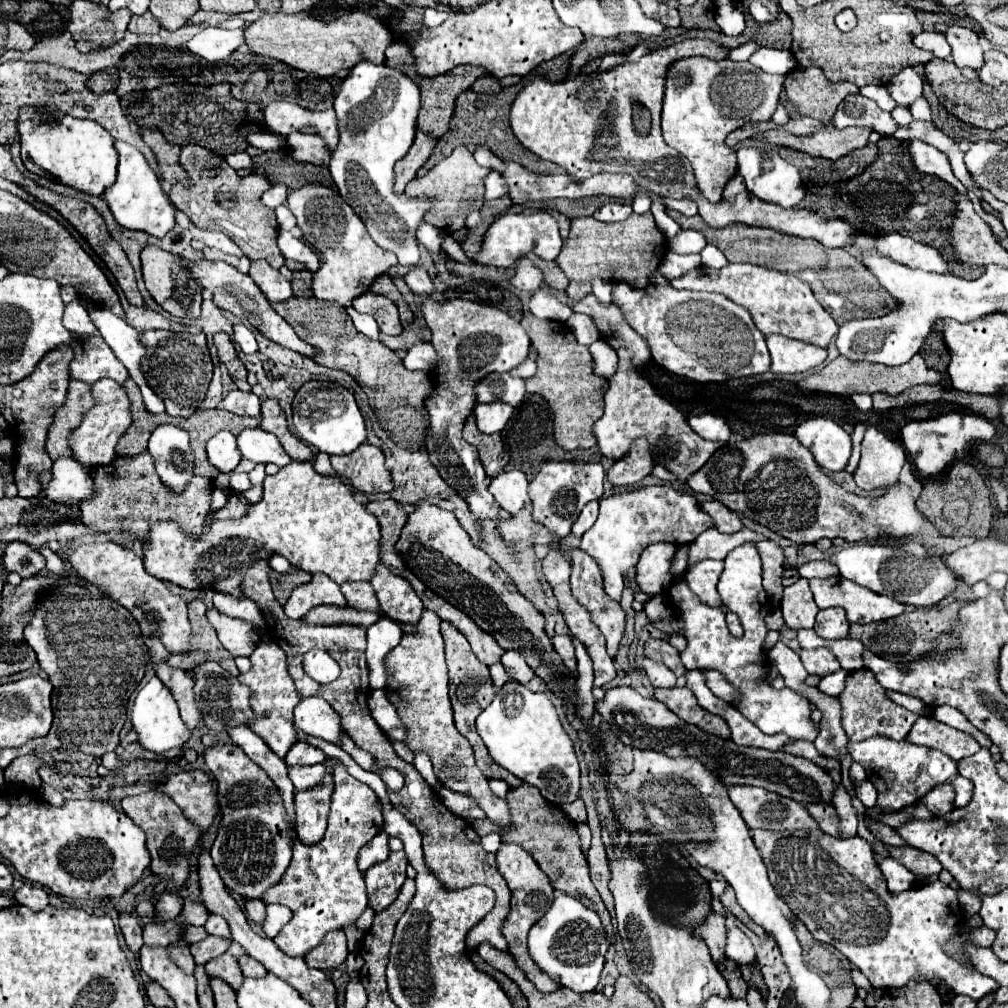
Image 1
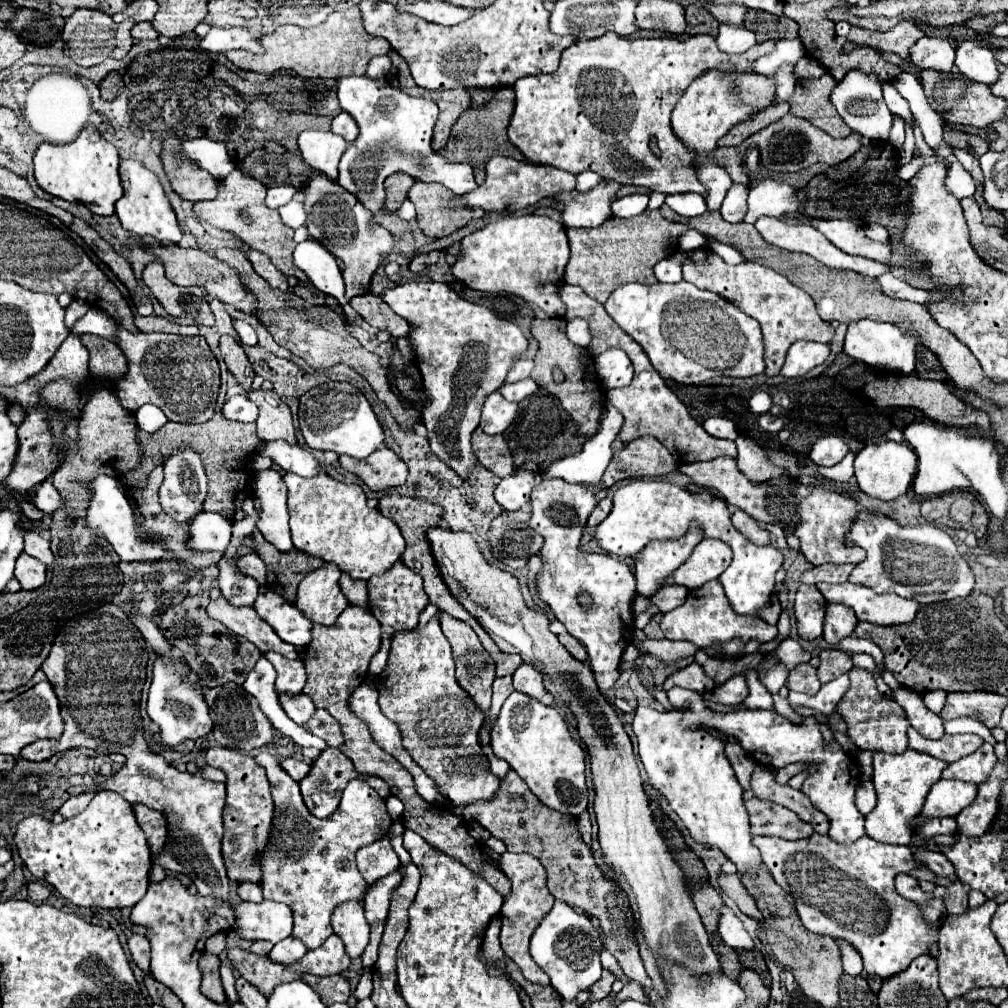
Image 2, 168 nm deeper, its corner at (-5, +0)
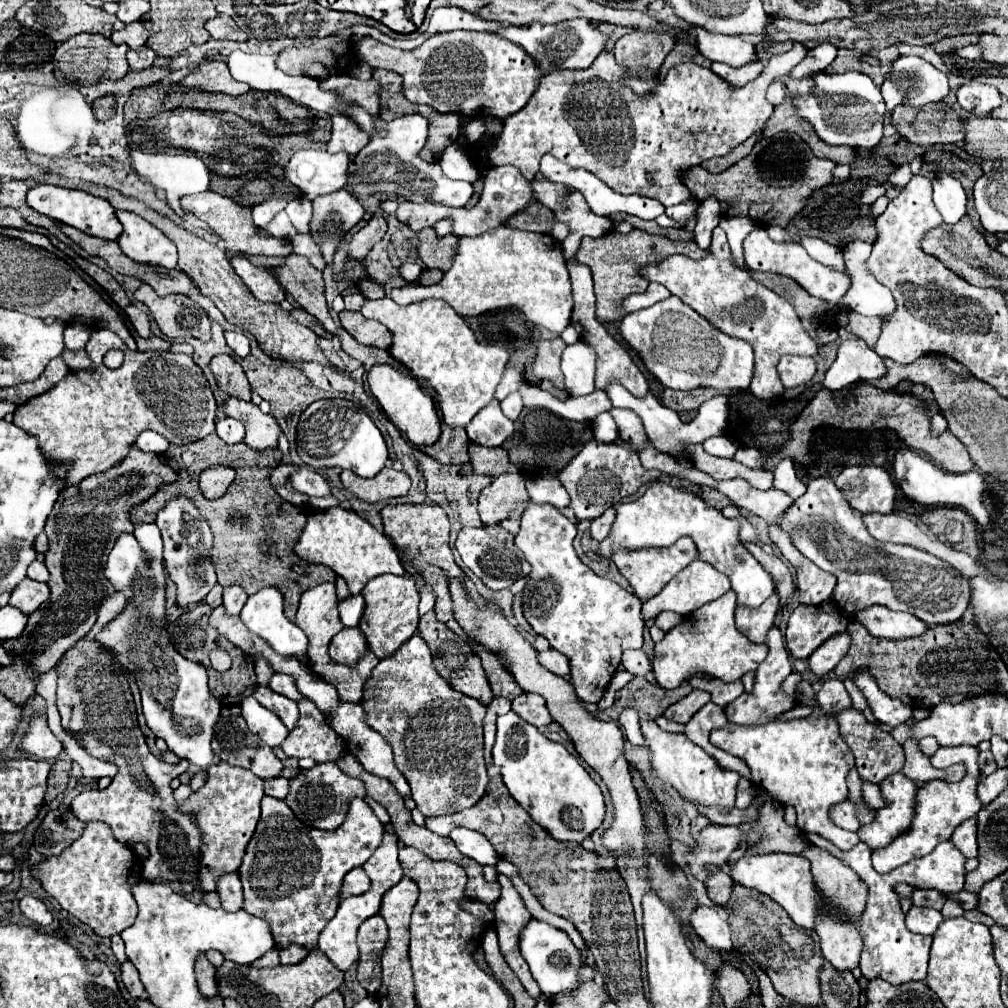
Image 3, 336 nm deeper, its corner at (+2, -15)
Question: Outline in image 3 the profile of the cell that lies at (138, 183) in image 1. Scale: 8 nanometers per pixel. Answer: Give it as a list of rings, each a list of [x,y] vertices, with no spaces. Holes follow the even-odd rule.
[[[116,211],[116,215],[124,227],[118,237],[118,245],[130,259],[168,269],[176,267],[176,245],[160,229],[130,211]]]

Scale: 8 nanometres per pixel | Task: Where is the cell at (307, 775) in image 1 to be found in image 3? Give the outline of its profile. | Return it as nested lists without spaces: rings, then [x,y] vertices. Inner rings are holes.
[[[284,775],[272,777],[272,779],[264,779],[264,791],[276,799],[284,799],[290,791],[290,779]]]

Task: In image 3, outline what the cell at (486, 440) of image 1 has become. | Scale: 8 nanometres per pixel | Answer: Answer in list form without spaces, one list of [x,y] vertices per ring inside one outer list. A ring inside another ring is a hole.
[[[470,443],[468,457],[474,473],[498,477],[502,473],[516,473],[516,467],[508,461],[508,453],[502,447],[482,447],[476,443]]]

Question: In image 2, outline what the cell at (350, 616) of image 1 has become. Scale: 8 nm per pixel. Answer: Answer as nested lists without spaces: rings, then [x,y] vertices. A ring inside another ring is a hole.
[[[343,572],[341,574],[341,590],[353,606],[367,608],[367,584],[363,580],[355,580]]]

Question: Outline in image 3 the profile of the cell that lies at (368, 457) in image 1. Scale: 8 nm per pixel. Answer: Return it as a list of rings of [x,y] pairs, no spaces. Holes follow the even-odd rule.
[[[384,467],[376,477],[364,479],[352,471],[342,471],[340,475],[344,489],[366,503],[376,503],[382,499],[402,497],[410,489],[410,479],[404,471],[396,471],[392,467]]]

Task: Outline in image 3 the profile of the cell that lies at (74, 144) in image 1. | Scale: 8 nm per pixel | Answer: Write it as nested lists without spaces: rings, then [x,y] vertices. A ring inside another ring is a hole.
[[[38,183],[32,189],[28,189],[28,199],[26,201],[34,211],[38,211],[42,215],[48,215],[50,219],[56,219],[56,221],[66,223],[70,227],[76,227],[76,229],[80,229],[88,235],[110,239],[110,241],[114,241],[120,235],[120,221],[116,219],[114,207],[108,203],[108,199],[96,197],[88,191]]]

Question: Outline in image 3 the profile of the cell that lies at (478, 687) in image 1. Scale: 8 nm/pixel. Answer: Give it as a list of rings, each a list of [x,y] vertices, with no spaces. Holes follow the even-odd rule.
[[[428,611],[422,619],[420,619],[420,625],[418,625],[418,633],[420,637],[428,643],[430,651],[432,651],[432,659],[434,659],[434,667],[436,671],[450,683],[452,689],[480,701],[482,705],[488,705],[492,701],[492,689],[488,685],[488,679],[484,675],[484,669],[480,665],[480,659],[472,653],[470,645],[464,643],[456,633],[452,633],[444,623],[440,623],[434,615],[434,611]]]

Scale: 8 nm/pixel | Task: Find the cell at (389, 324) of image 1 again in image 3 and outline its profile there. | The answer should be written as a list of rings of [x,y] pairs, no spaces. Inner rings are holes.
[[[342,311],[340,323],[362,345],[374,345],[378,349],[388,349],[392,345],[392,333],[382,323],[370,321],[362,313]]]

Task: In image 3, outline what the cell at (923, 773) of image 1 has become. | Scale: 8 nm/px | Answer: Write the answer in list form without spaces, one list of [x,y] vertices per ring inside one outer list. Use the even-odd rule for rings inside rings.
[[[896,773],[880,783],[880,791],[886,805],[876,809],[872,823],[858,829],[858,837],[872,851],[890,845],[900,833],[908,831],[914,819],[918,783]]]

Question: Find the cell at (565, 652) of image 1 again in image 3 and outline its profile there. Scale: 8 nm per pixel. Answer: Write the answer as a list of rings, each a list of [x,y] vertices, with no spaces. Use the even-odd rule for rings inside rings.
[[[548,649],[548,651],[542,651],[538,655],[538,659],[548,671],[552,671],[552,673],[556,673],[560,677],[568,677],[570,675],[570,663],[562,653],[558,653],[554,649]]]

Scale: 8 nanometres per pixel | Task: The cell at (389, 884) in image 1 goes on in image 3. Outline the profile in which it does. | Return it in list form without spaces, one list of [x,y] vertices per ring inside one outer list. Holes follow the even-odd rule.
[[[380,915],[368,917],[358,929],[358,981],[366,991],[376,991],[380,987],[380,953],[388,939],[386,923]]]

